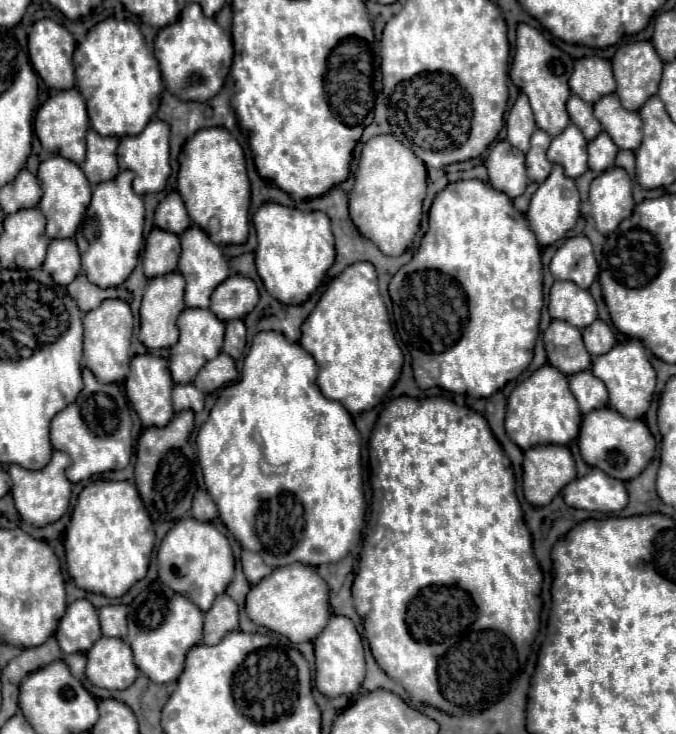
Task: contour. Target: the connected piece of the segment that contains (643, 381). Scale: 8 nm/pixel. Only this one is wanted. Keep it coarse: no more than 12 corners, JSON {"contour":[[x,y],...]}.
{"contour":[[640,341],[596,357],[612,409],[646,415],[656,371]]}

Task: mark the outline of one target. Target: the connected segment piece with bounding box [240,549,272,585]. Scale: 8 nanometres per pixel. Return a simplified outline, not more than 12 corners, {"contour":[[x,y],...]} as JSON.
{"contour":[[242,549],[240,561],[250,585],[272,573],[260,555]]}

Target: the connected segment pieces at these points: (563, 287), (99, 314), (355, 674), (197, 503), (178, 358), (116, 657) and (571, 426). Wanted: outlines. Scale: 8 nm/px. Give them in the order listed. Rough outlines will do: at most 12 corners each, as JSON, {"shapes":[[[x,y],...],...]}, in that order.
{"shapes":[[[552,285],[548,311],[580,329],[598,319],[590,291]],[[106,299],[84,317],[82,365],[100,383],[128,375],[132,311]],[[330,617],[314,639],[316,687],[358,693],[362,639],[348,617]],[[206,489],[194,495],[192,517],[212,521],[218,515],[216,503]],[[184,309],[170,349],[174,383],[192,383],[220,353],[224,321]],[[100,637],[86,653],[86,677],[126,689],[138,677],[132,649]],[[542,365],[510,393],[522,451],[568,445],[582,415],[568,377]]]}

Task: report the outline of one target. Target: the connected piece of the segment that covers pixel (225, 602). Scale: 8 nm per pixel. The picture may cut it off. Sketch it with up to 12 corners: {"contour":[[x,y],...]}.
{"contour":[[222,593],[206,611],[202,643],[238,629],[238,605]]}

